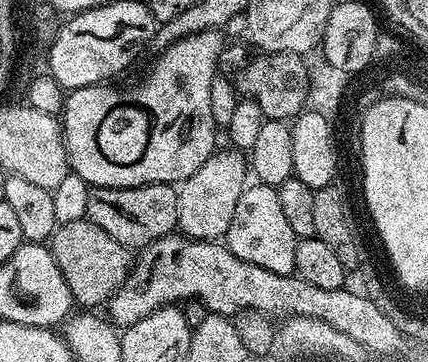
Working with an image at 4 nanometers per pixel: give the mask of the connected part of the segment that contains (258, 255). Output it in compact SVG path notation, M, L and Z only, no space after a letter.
M258 182L246 186L245 192L235 205L235 217L231 217L231 225L223 240L229 252L271 273L292 275L297 269L295 265L297 241L297 235L291 233L291 224L287 222L283 207L279 205L277 188Z

